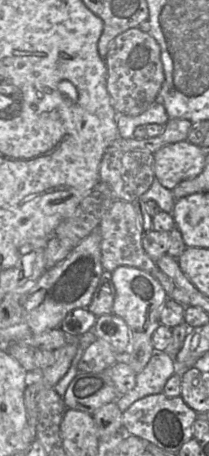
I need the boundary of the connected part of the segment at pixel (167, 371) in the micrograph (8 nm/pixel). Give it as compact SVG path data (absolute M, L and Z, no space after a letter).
M155 351L145 368L137 374L132 390L121 395L115 402L124 412L135 401L163 392L167 380L176 373L176 362L169 352Z

